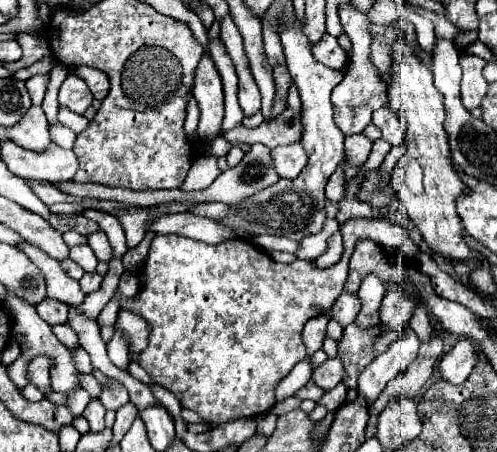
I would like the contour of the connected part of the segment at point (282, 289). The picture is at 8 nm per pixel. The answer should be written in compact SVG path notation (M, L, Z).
M352 219L341 225L344 240L342 259L328 269L318 269L314 261L296 259L290 265L276 263L268 253L256 249L250 241L228 239L226 243L208 245L179 235L155 236L150 245L148 261L142 267L144 283L136 297L122 299L120 307L142 315L152 331L150 343L140 353L140 367L148 371L154 383L178 395L184 409L196 411L212 425L234 421L242 417L262 415L276 403L274 389L290 369L306 357L302 343L302 327L308 319L328 313L338 295L344 291L348 275L348 259L358 239L372 239L388 251L404 251L416 255L418 243L412 241L408 231L392 219Z

